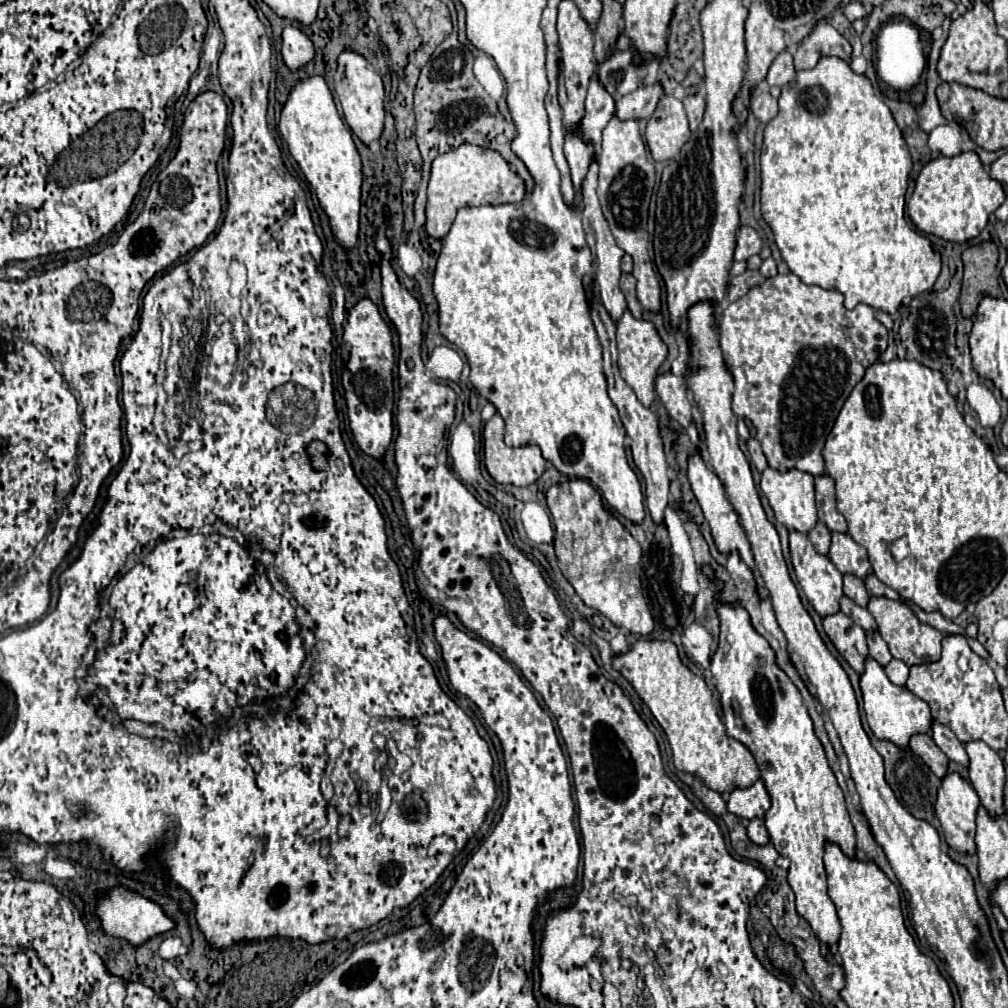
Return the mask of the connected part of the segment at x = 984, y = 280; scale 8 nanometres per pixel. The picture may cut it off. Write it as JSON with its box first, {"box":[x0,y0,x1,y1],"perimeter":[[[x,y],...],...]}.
{"box":[961,241,1001,317],"perimeter":[[[993,241],[971,245],[963,251],[963,289],[961,289],[961,313],[971,317],[985,295],[1001,297],[999,273],[997,273],[997,247]]]}

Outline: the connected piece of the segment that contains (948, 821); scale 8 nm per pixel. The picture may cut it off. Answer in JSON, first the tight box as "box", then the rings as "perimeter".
{"box":[935,773,979,853],"perimeter":[[[947,773],[937,791],[935,813],[941,821],[945,841],[959,853],[975,853],[975,813],[979,797],[975,789],[959,777],[959,773]]]}

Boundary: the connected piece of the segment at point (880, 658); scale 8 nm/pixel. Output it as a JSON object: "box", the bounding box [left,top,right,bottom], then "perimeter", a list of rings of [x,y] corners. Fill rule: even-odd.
{"box":[867,631,891,665],"perimeter":[[[867,631],[867,645],[869,645],[869,655],[879,663],[887,665],[891,661],[891,653],[887,649],[887,643],[881,639],[879,631]]]}

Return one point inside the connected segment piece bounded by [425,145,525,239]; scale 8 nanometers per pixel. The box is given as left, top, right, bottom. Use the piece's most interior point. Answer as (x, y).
(469, 176)

